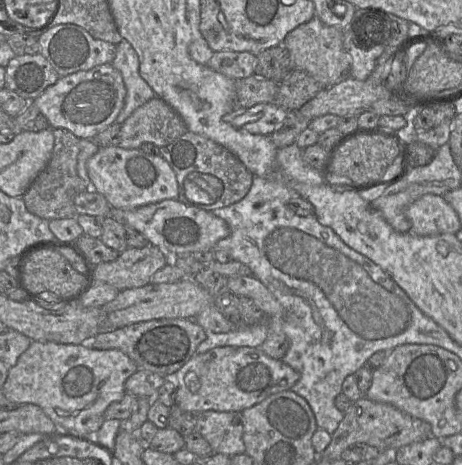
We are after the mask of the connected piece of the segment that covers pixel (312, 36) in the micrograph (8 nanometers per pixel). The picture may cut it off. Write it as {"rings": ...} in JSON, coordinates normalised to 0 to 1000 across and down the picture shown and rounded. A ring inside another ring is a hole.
{"rings":[[[684,34],[628,67],[610,95],[626,110],[639,148],[662,155],[697,187],[714,187],[762,168],[760,123],[742,99],[742,65],[701,52]]]}

